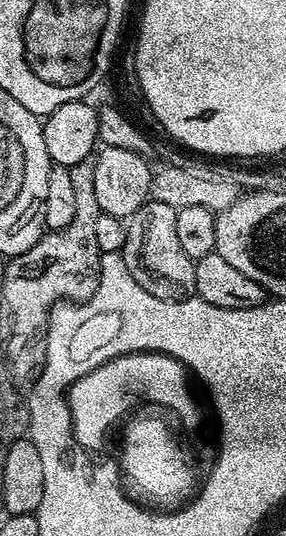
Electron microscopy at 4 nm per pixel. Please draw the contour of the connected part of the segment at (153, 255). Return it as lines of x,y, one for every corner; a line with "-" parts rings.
150,198
136,213
127,217
122,255
126,270
134,274
134,282
138,282
146,294
163,300
186,300
196,296
196,266
178,242
176,209
166,206
166,202

